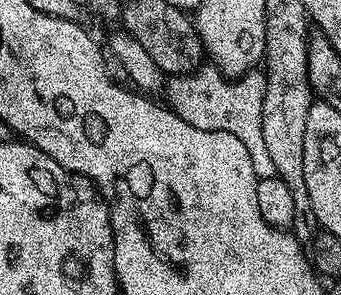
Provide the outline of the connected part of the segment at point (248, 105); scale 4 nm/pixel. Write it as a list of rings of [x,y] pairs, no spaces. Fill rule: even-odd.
[[[206,64],[201,70],[171,77],[166,84],[167,105],[184,121],[199,129],[218,130],[232,133],[241,139],[250,152],[251,162],[257,179],[276,175],[274,162],[266,151],[262,136],[262,104],[265,100],[265,80],[267,75],[260,70],[244,73],[235,82],[230,81],[217,66]]]

